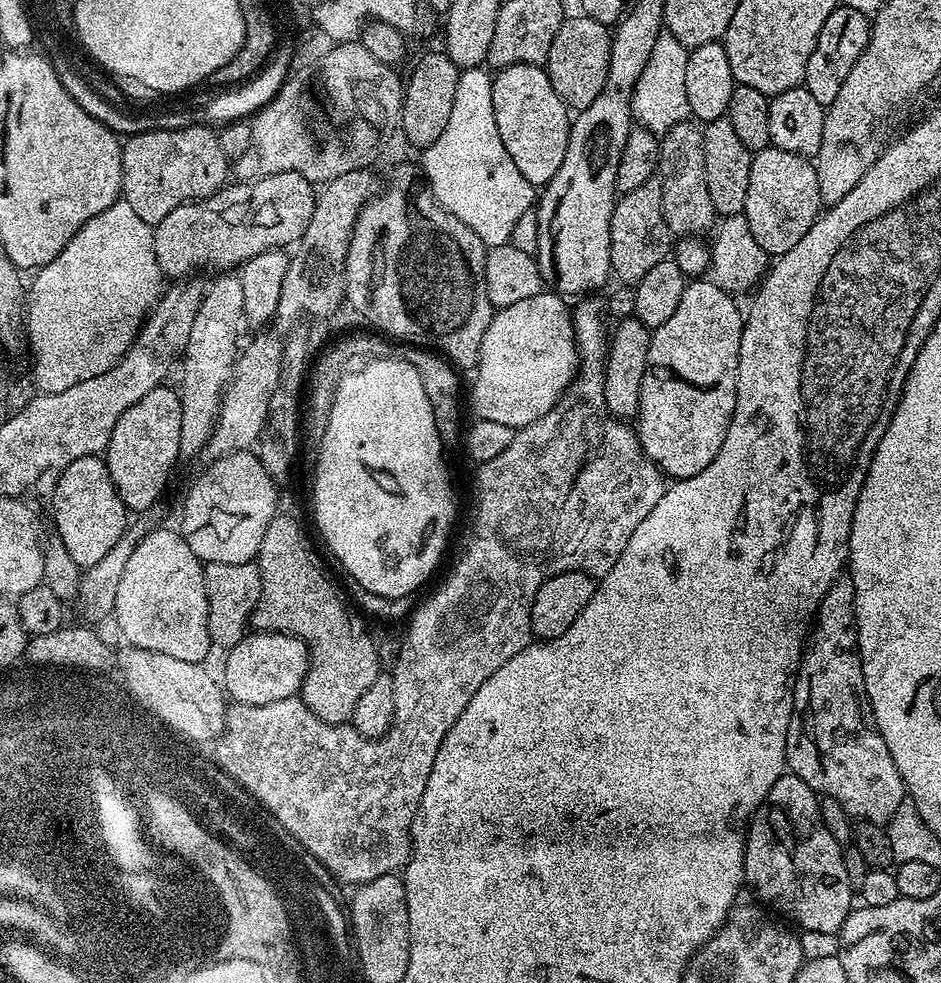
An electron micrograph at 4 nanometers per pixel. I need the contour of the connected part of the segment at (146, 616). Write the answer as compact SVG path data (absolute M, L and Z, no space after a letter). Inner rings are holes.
M159 526L146 534L136 545L122 578L118 583L114 619L122 635L133 648L145 648L158 654L170 654L170 658L182 658L182 662L201 664L207 651L214 645L208 633L208 599L204 585L204 564L186 546L179 531Z

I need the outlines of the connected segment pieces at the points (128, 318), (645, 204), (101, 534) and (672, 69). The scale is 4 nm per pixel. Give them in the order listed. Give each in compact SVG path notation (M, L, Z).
M121 198L109 206L102 214L95 216L90 222L84 224L80 228L80 233L63 248L58 258L52 260L47 266L35 273L36 281L32 284L32 305L30 302L26 308L26 331L27 343L30 345L30 353L32 352L32 360L36 363L32 368L32 372L36 375L36 384L40 387L37 389L41 393L47 394L49 392L70 390L70 386L110 370L124 357L126 350L132 345L132 341L136 339L142 321L153 307L154 297L157 295L156 287L159 286L160 280L162 281L162 273L154 254L152 234L153 229L146 222L142 222L142 218L138 218L138 214L134 214L134 210L130 210L128 203Z
M659 179L642 182L638 190L623 193L617 199L610 218L610 262L612 276L620 279L621 285L634 286L642 278L646 278L653 266L669 259L673 244L673 233L668 231L668 223L664 220L662 186Z
M100 456L70 462L51 491L51 500L52 516L56 519L55 535L66 546L66 554L70 554L82 570L100 562L114 548L130 521L130 513L110 478L107 463Z
M661 31L658 42L654 42L654 50L650 54L650 62L646 62L646 70L632 91L632 114L635 123L651 132L663 134L676 124L683 124L689 119L688 99L686 98L686 62L689 49L674 38L674 34Z

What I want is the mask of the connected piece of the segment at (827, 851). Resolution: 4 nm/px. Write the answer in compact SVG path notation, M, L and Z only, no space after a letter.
M791 774L780 776L778 782L774 782L774 786L770 786L764 803L761 804L754 815L752 815L751 821L746 828L744 879L747 887L750 886L756 891L757 898L755 897L755 899L759 901L761 905L767 906L769 909L771 909L770 907L777 908L782 915L789 916L789 918L793 920L793 922L791 921L793 925L800 924L799 927L803 930L822 930L822 934L830 934L831 932L839 933L840 927L846 922L848 913L853 911L854 903L852 904L852 896L854 900L854 882L848 876L848 871L844 865L844 848L838 842L834 842L834 834L830 834L830 830L826 830L826 826L822 822L818 794L813 788L806 786L806 782L802 782L802 778Z

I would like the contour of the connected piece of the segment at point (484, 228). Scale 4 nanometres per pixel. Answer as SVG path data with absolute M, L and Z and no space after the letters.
M483 67L478 68L466 68L463 69L460 73L460 81L458 82L458 86L454 90L454 106L450 109L450 122L446 122L446 130L442 130L442 134L438 134L438 138L435 142L433 142L429 148L423 149L422 156L424 156L424 172L428 175L428 180L426 179L427 187L430 189L433 196L435 196L436 201L440 204L440 207L444 209L445 212L449 212L450 214L454 214L454 218L458 218L458 222L464 222L466 226L470 226L470 230L474 230L474 234L478 234L478 238L484 245L486 246L495 246L497 244L507 244L511 241L512 231L516 226L518 226L518 220L522 218L522 214L526 214L527 211L533 210L534 203L532 203L532 199L535 198L537 189L530 182L526 182L526 178L522 178L522 170L518 170L518 166L514 166L514 158L510 158L510 154L506 154L506 146L502 146L502 134L498 134L498 122L496 121L496 115L494 114L494 98L492 97L492 82L493 77L491 75L487 76L484 73L485 69Z

